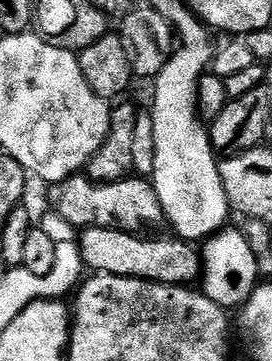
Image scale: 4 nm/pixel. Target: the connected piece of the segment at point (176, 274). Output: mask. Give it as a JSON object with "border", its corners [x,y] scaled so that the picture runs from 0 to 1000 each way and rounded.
{"border":[[[320,626],[290,648],[298,717],[331,751],[364,759],[526,773],[533,781],[585,781],[607,789],[699,789],[728,778],[746,734],[728,690],[676,662],[618,657],[551,659],[471,648],[449,637]]]}

